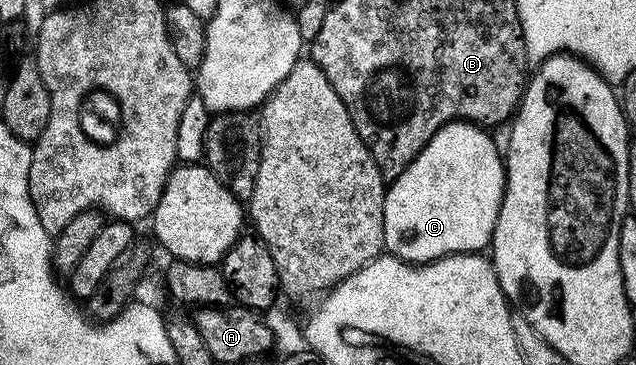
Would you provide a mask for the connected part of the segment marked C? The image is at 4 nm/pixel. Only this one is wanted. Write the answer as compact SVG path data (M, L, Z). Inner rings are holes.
M463 119L446 123L401 174L391 180L384 205L383 246L393 258L407 263L427 263L445 255L480 253L493 242L506 175L504 159L496 152L492 138L485 128Z

